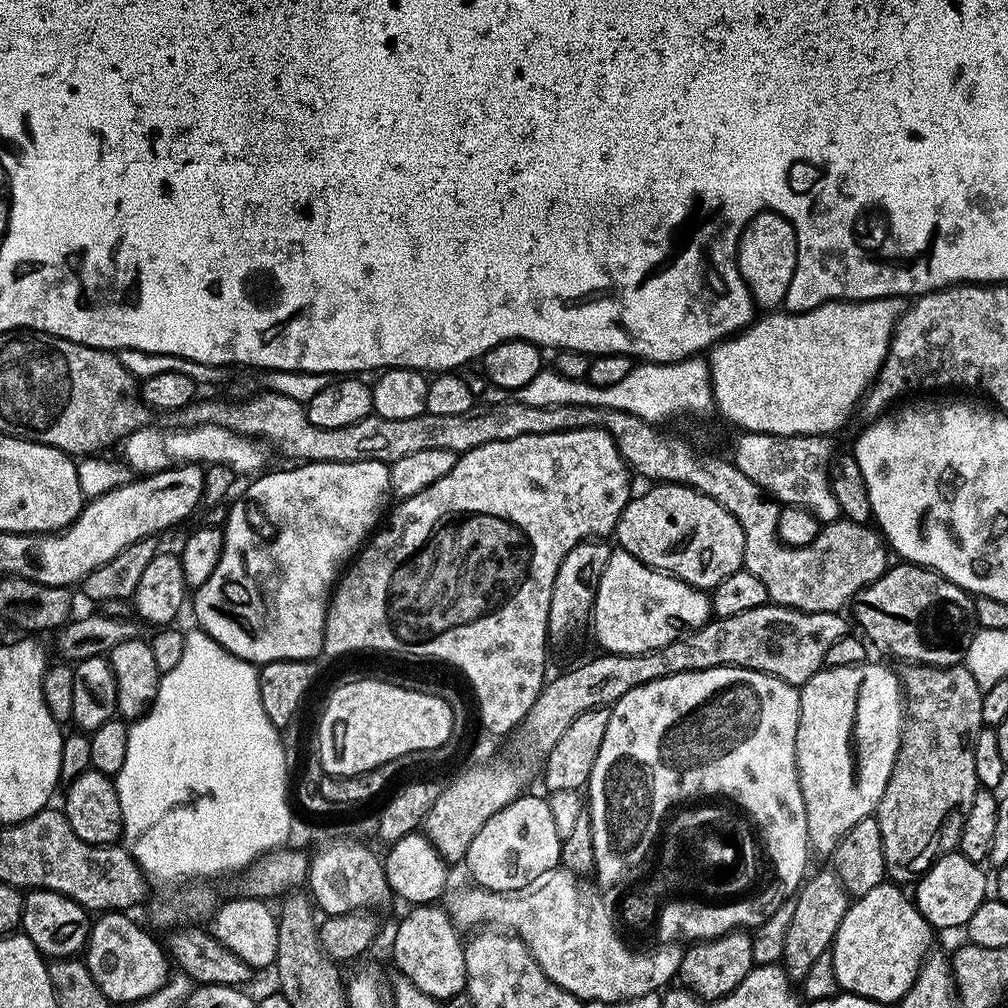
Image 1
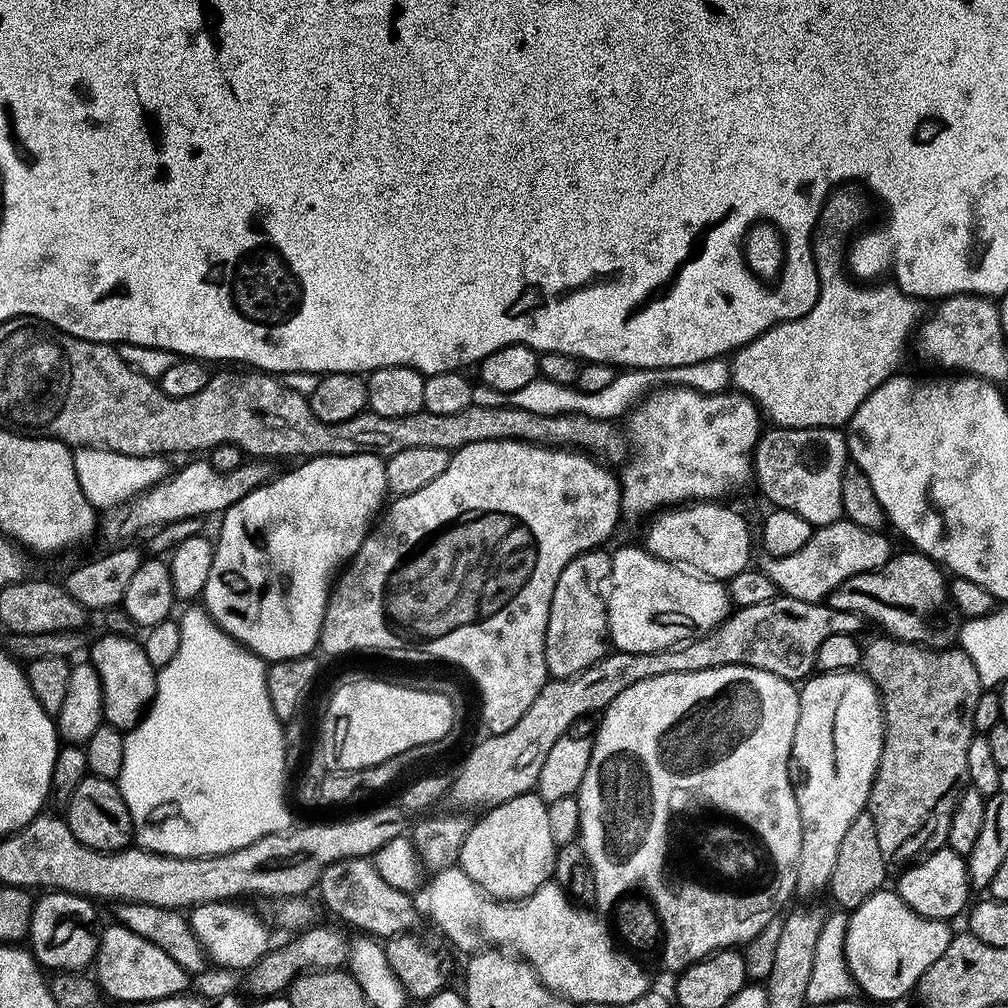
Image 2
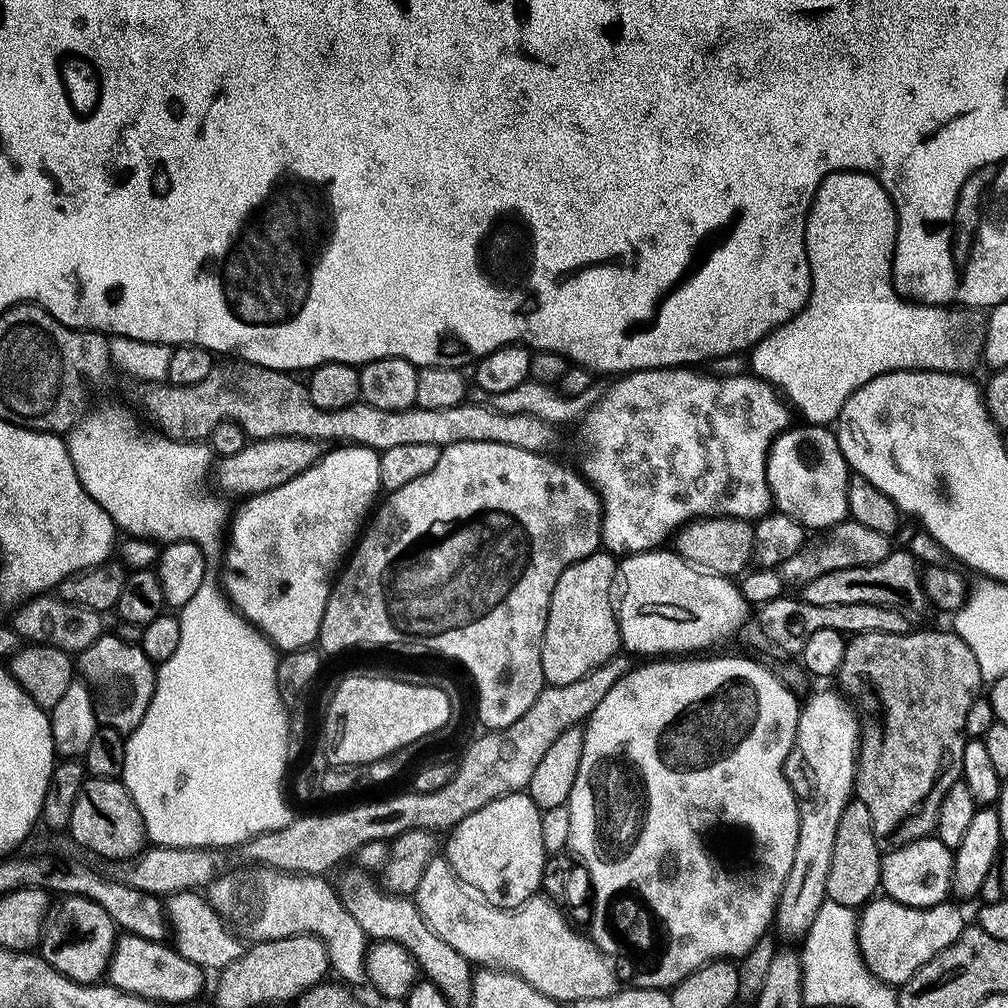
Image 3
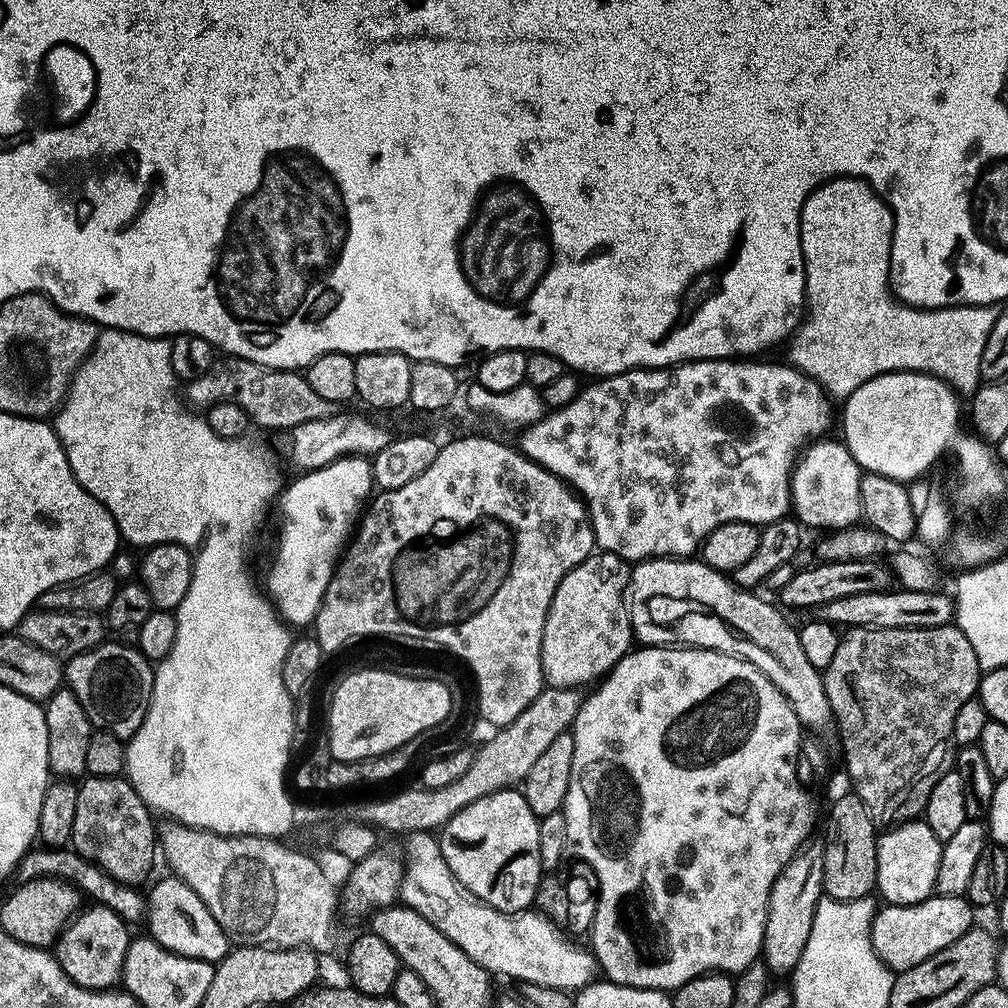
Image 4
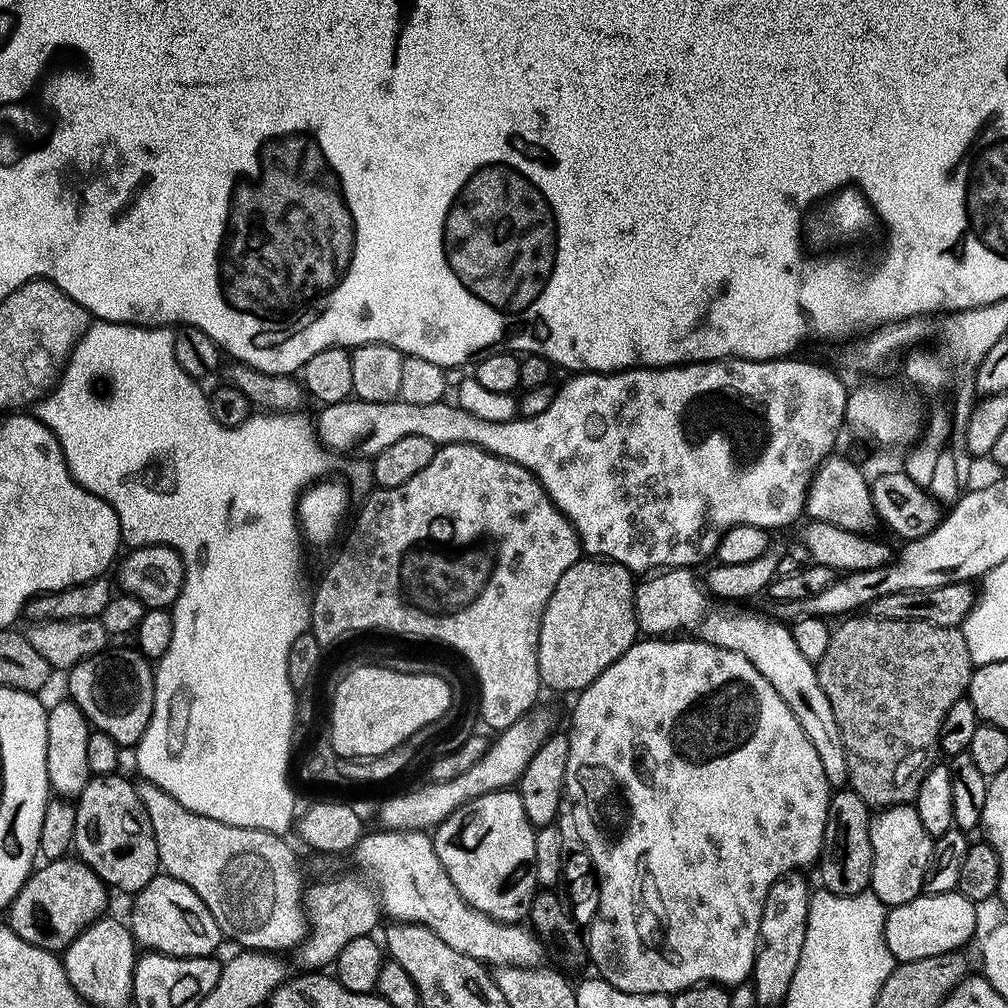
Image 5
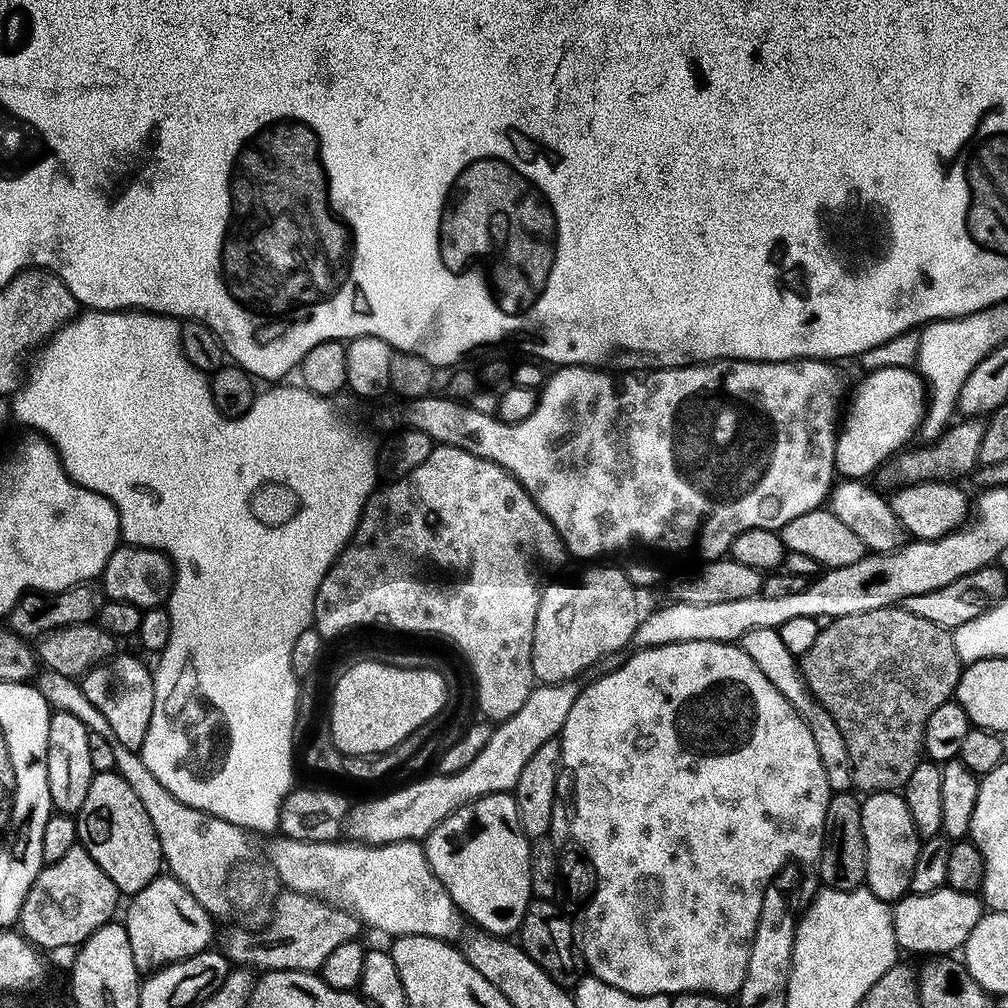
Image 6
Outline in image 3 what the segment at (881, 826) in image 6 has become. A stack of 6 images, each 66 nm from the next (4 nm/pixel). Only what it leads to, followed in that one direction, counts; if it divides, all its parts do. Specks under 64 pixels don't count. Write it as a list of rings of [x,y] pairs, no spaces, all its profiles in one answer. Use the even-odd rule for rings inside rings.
[[[932,834],[925,840],[912,840],[894,849],[880,862],[880,888],[883,895],[911,908],[932,908],[945,903],[953,891],[953,855],[953,849]]]

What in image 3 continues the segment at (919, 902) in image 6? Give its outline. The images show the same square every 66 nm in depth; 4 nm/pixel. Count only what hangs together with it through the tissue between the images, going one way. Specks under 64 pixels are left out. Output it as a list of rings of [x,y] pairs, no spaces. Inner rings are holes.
[[[876,898],[859,913],[859,946],[869,970],[891,986],[905,984],[930,958],[950,946],[964,933],[966,921],[952,902],[932,908],[911,908],[896,900]]]

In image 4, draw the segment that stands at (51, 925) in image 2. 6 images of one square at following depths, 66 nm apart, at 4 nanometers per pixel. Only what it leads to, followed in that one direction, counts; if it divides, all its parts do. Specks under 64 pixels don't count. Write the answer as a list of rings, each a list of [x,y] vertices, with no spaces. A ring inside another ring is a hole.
[[[93,903],[76,913],[54,945],[56,961],[66,970],[75,984],[90,990],[112,990],[121,983],[124,974],[124,956],[128,953],[129,925],[114,909],[102,903]]]

